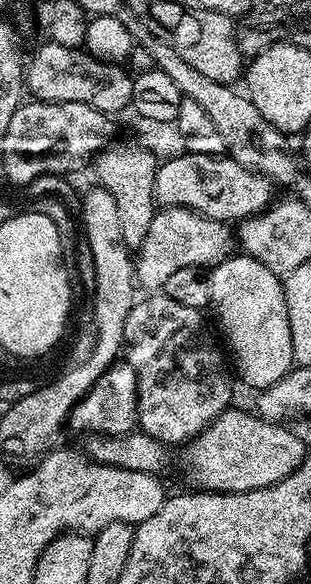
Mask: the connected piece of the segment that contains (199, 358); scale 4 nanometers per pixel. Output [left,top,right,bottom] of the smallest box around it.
[122,295,232,447]

